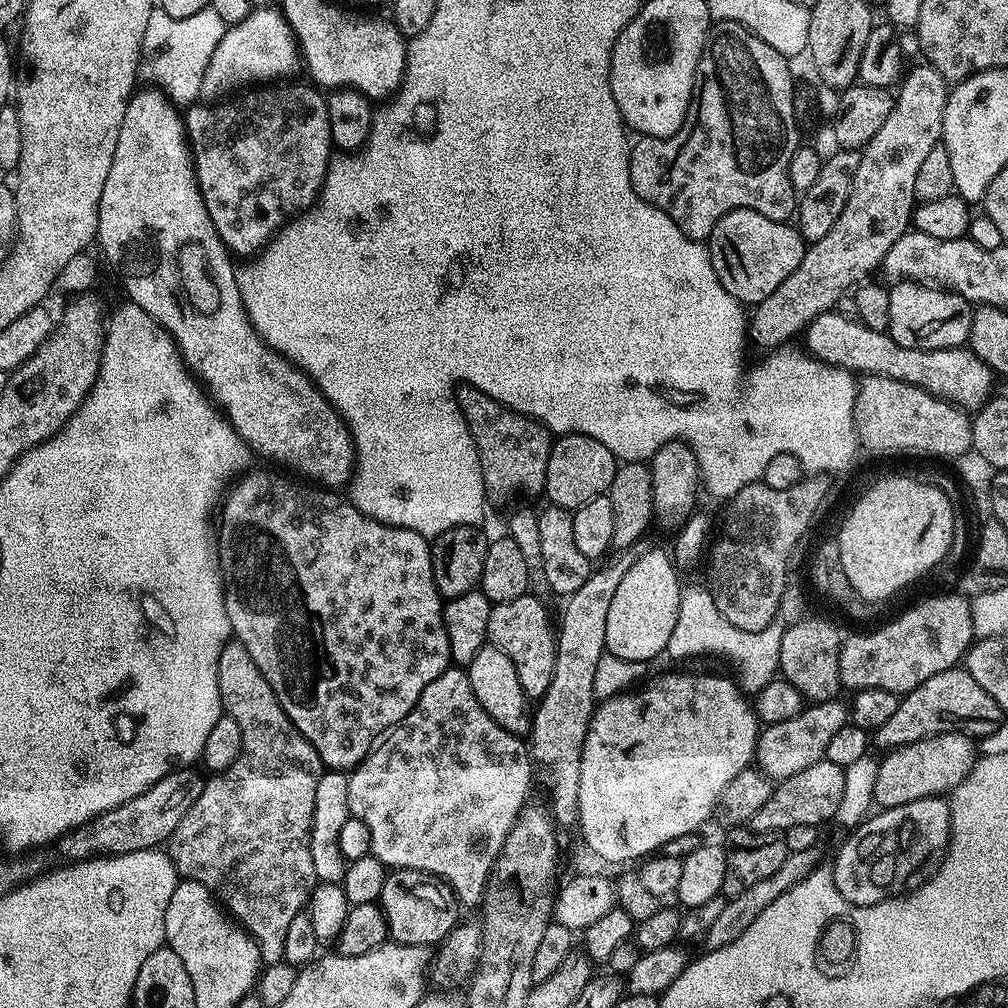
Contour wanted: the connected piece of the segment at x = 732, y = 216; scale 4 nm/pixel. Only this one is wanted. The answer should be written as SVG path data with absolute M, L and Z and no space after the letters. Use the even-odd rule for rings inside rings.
M739 208L723 216L718 226L714 226L706 247L714 274L718 274L724 289L741 305L755 306L774 294L774 290L778 290L778 286L782 286L782 282L786 282L786 278L798 270L806 241L799 227L791 223L771 220L766 218L766 214L758 214L749 208Z

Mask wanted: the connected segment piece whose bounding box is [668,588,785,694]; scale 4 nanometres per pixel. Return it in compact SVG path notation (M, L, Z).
M692 588L683 593L680 598L678 622L674 622L674 634L670 634L670 656L676 660L684 660L687 656L700 654L726 656L740 667L738 684L745 693L755 694L762 686L777 679L780 671L780 651L782 650L782 634L785 625L773 622L763 628L761 632L738 630L738 626L730 626L726 618L718 610L711 591Z

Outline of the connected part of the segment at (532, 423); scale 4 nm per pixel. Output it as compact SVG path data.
M461 383L455 389L456 405L460 407L462 418L474 438L474 446L478 450L480 459L480 477L484 479L484 487L493 497L506 496L514 490L524 492L544 492L546 482L546 462L550 458L552 449L553 433L549 432L544 425L536 420L531 420L529 416L524 416L521 412L510 410L505 404L499 404L494 398L490 398L487 393L475 384Z

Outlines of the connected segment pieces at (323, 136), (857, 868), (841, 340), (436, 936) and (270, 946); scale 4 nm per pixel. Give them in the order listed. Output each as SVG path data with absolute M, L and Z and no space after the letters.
M292 82L256 86L235 98L224 98L219 102L200 102L204 104L194 105L182 116L204 206L214 222L214 230L228 247L229 253L237 257L255 257L274 233L284 227L284 212L300 214L317 203L328 165L334 156L325 93L308 82L288 83Z
M927 796L918 802L906 802L906 806L885 808L877 813L877 816L872 814L859 821L853 827L856 829L849 834L848 841L836 852L836 885L842 898L851 904L881 904L884 900L899 897L901 893L915 892L936 874L944 855L948 853L948 839L952 836L952 806L944 796Z
M835 310L816 316L806 326L806 336L807 332L807 351L823 364L845 368L853 374L901 380L910 386L918 386L949 399L966 410L978 409L993 391L993 372L967 346L946 350L918 350L898 346L898 342L894 342L894 338L887 332L870 330L870 326Z
M409 868L389 871L382 882L382 894L378 903L388 926L389 937L397 944L436 946L445 940L458 924L458 901L452 895L452 889L429 872Z
M235 638L229 639L220 650L220 657L218 658L218 694L220 695L220 706L223 715L234 718L234 722L238 722L238 730L242 730L242 750L234 762L234 766L230 766L225 772L209 775L205 779L202 794L198 794L194 806L190 806L190 810L186 810L186 818L182 818L182 822L178 822L174 834L166 842L166 851L168 857L174 862L177 877L193 880L194 882L202 882L202 886L206 886L206 890L210 890L217 901L227 909L231 919L235 920L256 941L260 950L261 961L265 965L279 964L284 958L286 929L290 927L294 914L305 911L308 897L311 896L313 888L318 883L314 874L314 862L310 858L308 831L312 825L314 790L318 788L318 778L322 771L322 765L318 758L318 750L314 750L314 746L310 746L310 742L296 729L294 722L290 722L286 710L282 710L274 690L270 690L270 682L266 682L266 678L262 678L262 670L258 670L254 658L250 658L250 650L246 650L246 646L242 646L239 640Z

